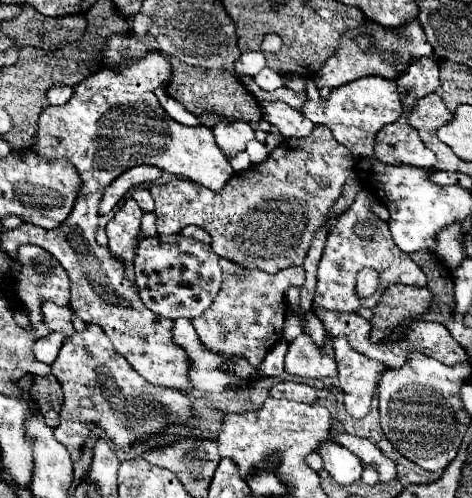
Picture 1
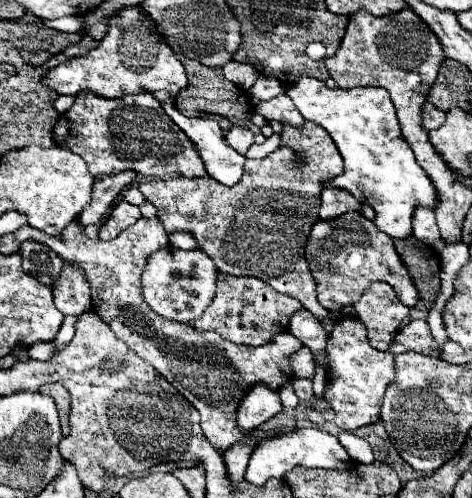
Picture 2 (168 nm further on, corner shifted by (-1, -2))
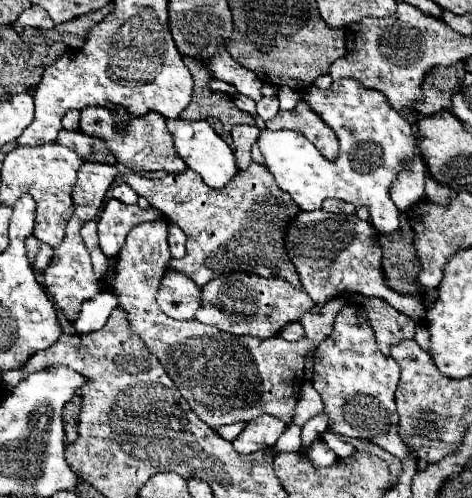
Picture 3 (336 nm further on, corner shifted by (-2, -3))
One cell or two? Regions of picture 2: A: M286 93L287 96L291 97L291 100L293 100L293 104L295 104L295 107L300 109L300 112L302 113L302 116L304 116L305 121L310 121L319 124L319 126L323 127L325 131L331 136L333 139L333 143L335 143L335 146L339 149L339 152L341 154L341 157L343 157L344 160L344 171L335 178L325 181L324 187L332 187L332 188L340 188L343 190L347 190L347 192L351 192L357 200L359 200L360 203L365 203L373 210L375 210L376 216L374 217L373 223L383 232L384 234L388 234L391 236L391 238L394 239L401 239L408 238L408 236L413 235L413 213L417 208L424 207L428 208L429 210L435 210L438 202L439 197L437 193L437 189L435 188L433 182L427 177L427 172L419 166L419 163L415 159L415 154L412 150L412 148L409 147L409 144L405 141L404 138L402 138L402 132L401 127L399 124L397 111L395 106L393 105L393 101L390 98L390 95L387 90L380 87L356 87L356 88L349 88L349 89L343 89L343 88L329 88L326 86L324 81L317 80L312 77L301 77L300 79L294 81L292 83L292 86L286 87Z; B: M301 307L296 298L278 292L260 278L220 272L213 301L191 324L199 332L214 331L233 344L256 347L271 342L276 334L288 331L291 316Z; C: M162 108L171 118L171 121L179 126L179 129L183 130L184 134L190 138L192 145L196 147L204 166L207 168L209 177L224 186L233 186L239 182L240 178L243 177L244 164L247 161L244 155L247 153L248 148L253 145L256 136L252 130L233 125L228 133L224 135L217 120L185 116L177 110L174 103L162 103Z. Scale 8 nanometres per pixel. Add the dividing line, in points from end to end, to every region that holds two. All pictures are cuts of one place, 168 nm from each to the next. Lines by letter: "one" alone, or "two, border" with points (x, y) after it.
A: one
B: one
C: two, border (226, 135), (226, 141), (236, 151), (244, 154)

